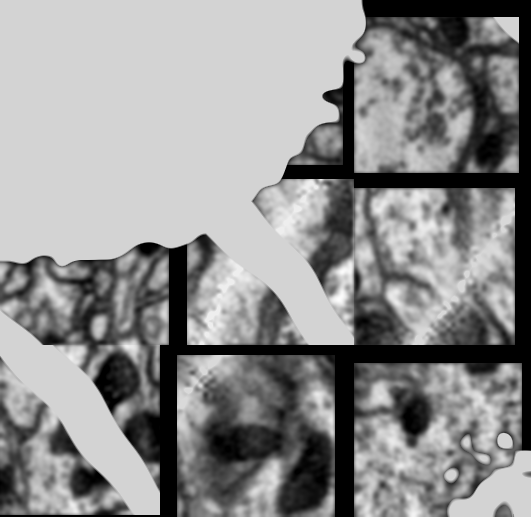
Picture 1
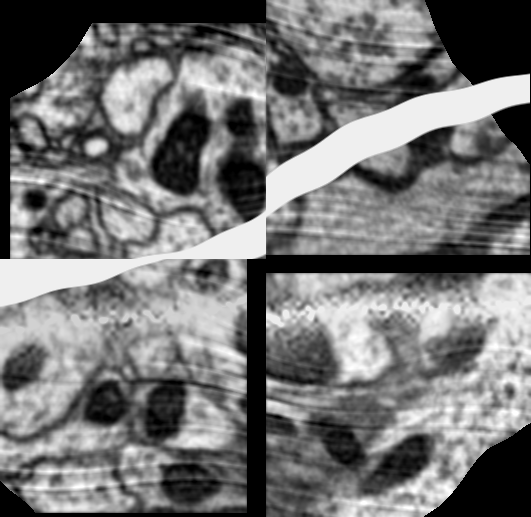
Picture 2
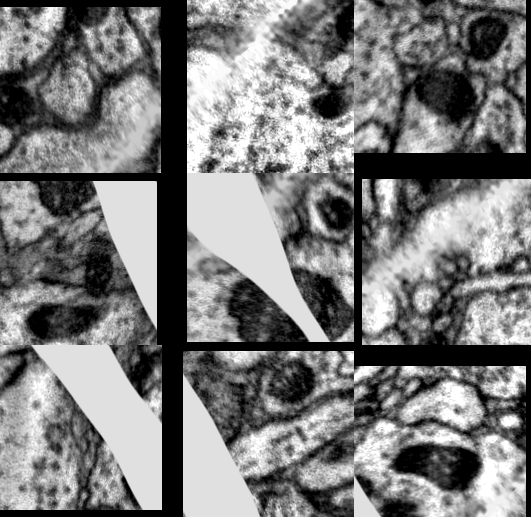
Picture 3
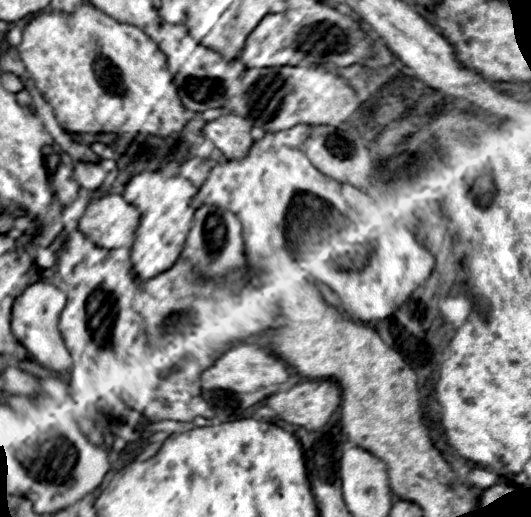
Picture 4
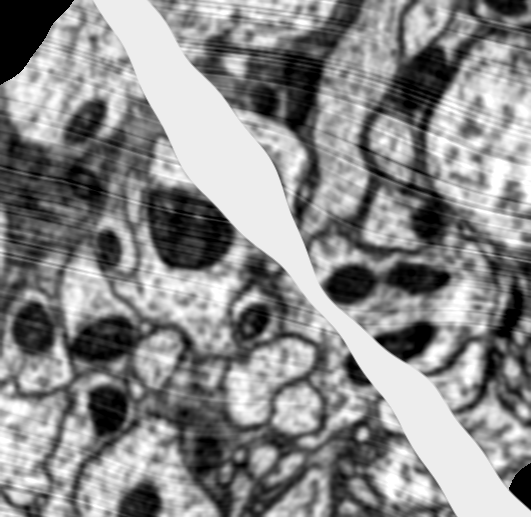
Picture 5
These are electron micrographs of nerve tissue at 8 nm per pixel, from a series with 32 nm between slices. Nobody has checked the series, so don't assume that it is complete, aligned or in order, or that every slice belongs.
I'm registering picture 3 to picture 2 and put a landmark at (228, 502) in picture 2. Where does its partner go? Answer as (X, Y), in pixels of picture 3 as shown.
(271, 415)

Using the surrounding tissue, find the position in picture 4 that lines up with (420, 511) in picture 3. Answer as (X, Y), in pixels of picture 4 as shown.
(147, 324)

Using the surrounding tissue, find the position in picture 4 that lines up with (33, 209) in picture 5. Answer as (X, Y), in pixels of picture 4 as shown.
(425, 110)

